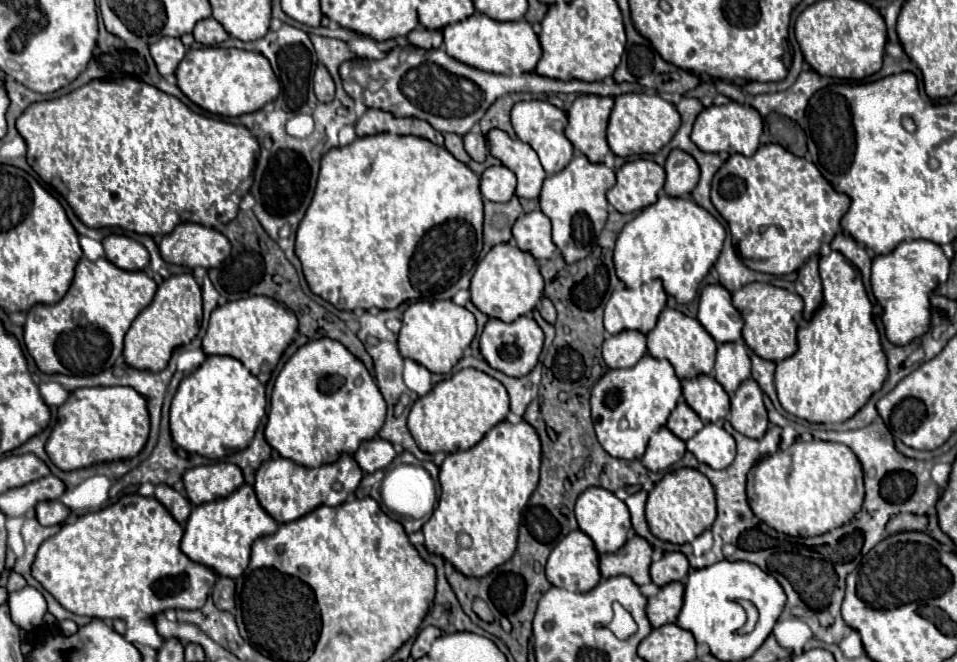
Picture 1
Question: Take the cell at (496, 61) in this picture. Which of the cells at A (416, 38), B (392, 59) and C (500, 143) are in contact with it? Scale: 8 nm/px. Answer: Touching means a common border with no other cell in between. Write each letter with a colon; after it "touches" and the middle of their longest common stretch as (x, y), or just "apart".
A: touches (442, 38)
B: touches (482, 69)
C: apart

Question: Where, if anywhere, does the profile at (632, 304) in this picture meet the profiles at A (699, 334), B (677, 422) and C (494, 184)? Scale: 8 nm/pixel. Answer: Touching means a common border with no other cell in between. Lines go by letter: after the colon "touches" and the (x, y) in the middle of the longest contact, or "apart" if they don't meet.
A: touches (656, 321)
B: apart
C: apart

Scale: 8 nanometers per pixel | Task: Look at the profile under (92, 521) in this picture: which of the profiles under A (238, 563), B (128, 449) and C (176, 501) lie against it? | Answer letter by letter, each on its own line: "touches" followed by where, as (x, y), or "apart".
A: touches (192, 559)
B: apart
C: touches (168, 511)

